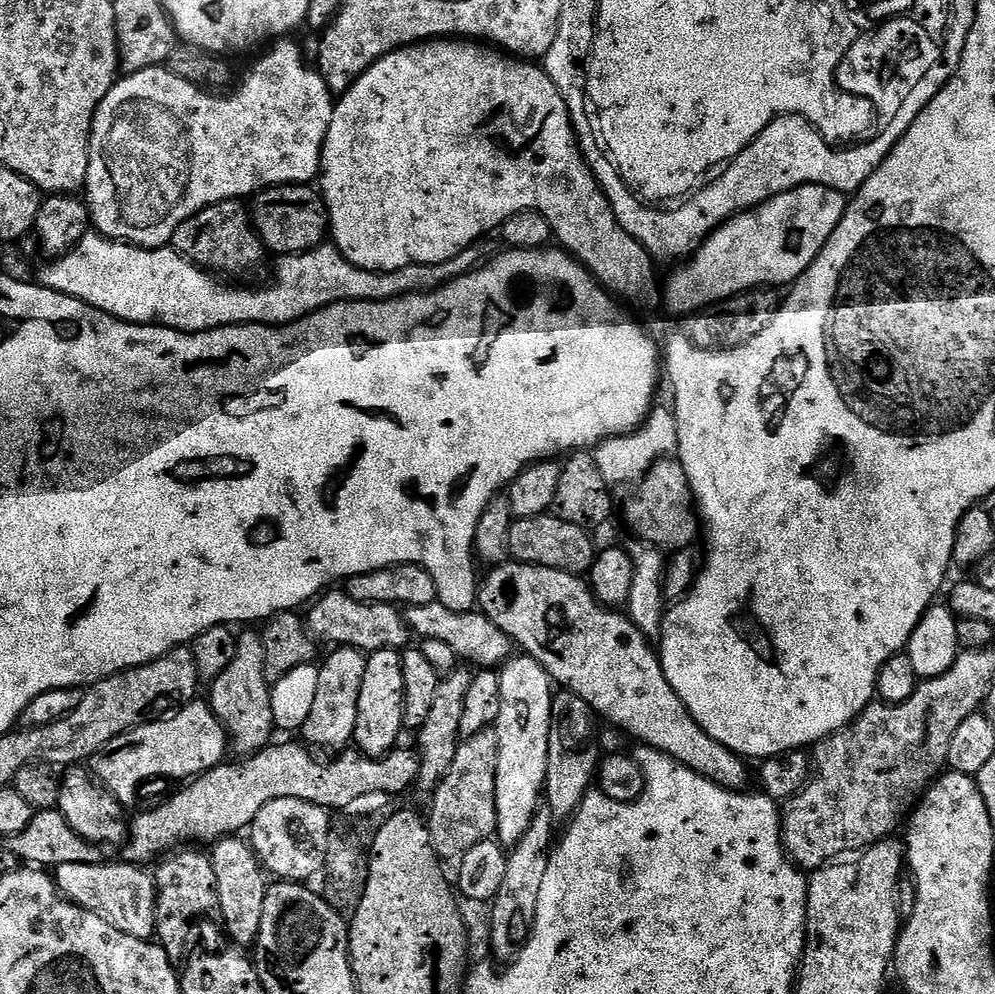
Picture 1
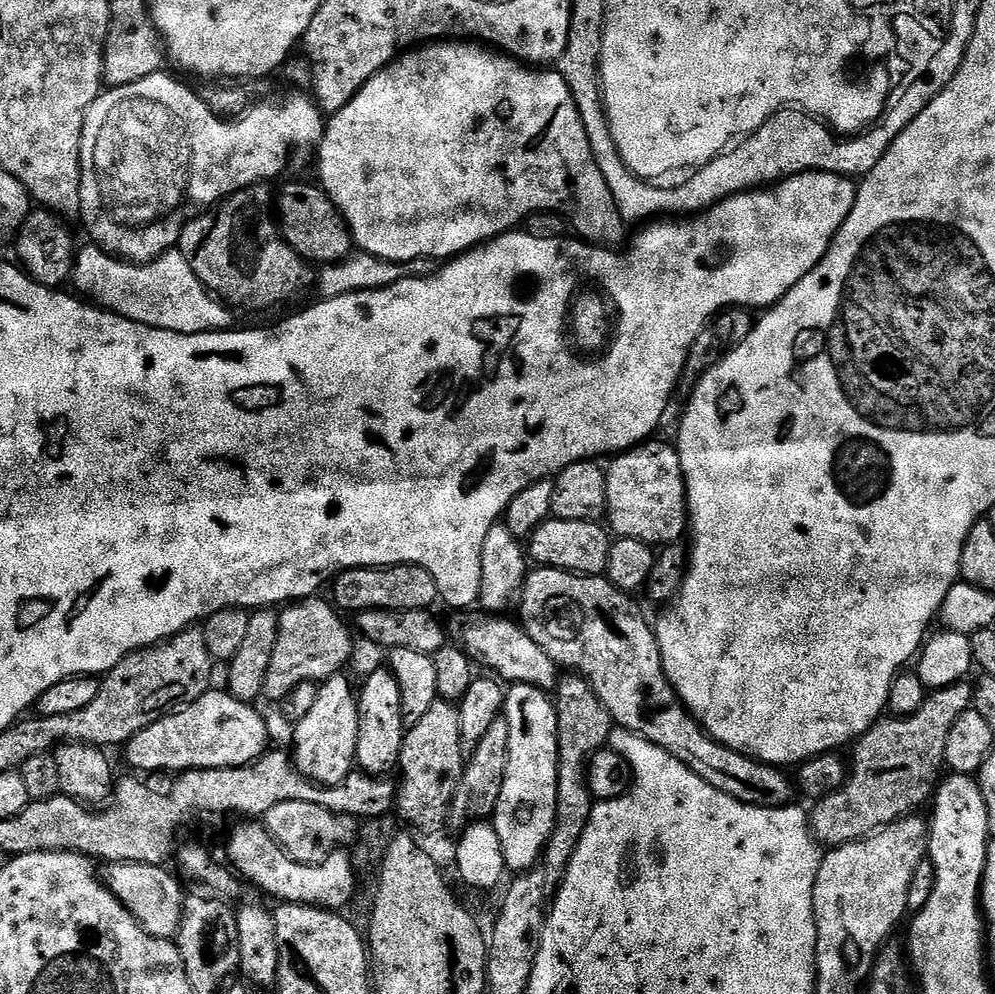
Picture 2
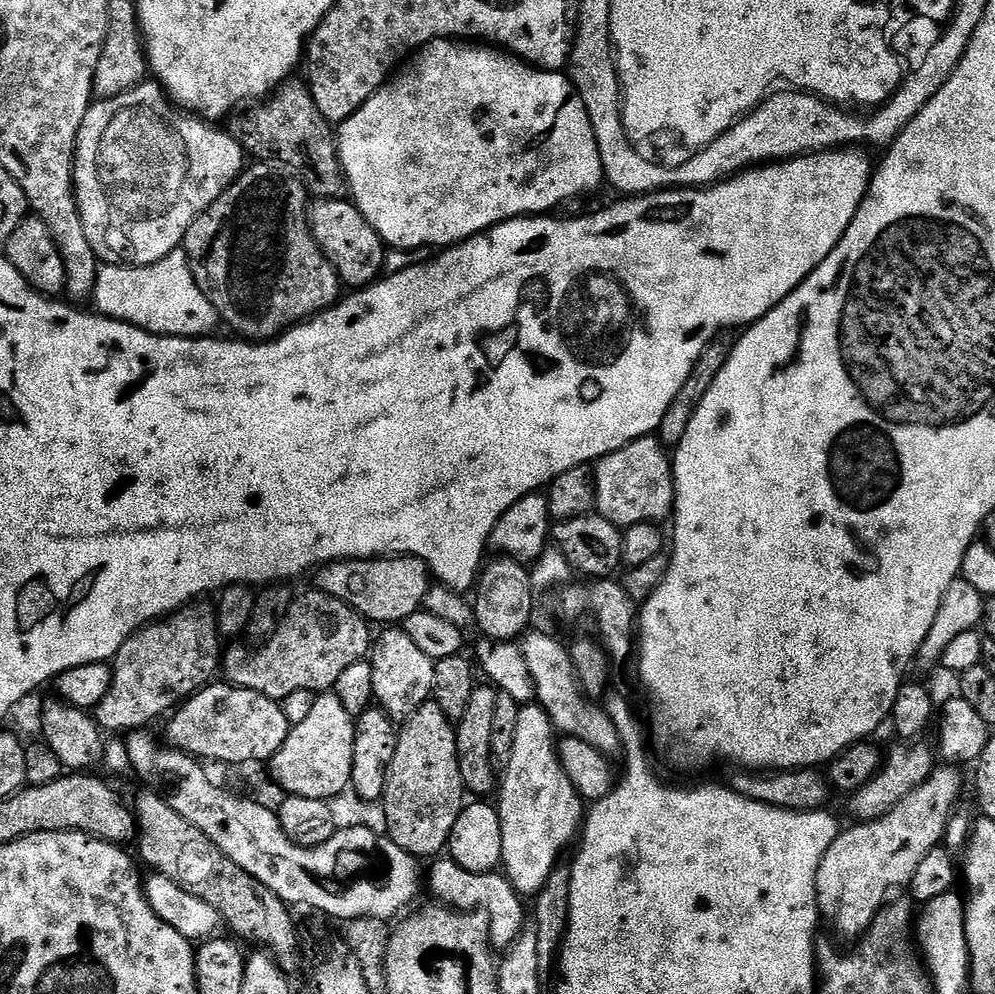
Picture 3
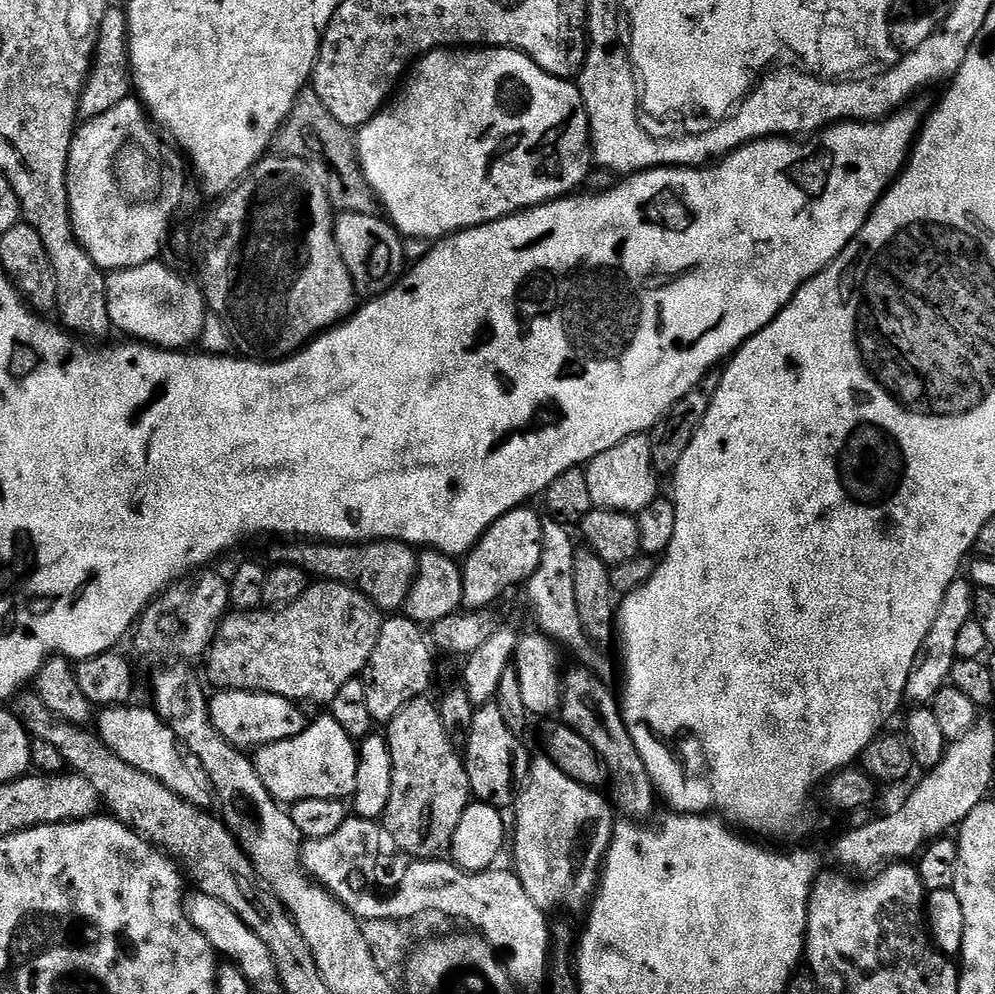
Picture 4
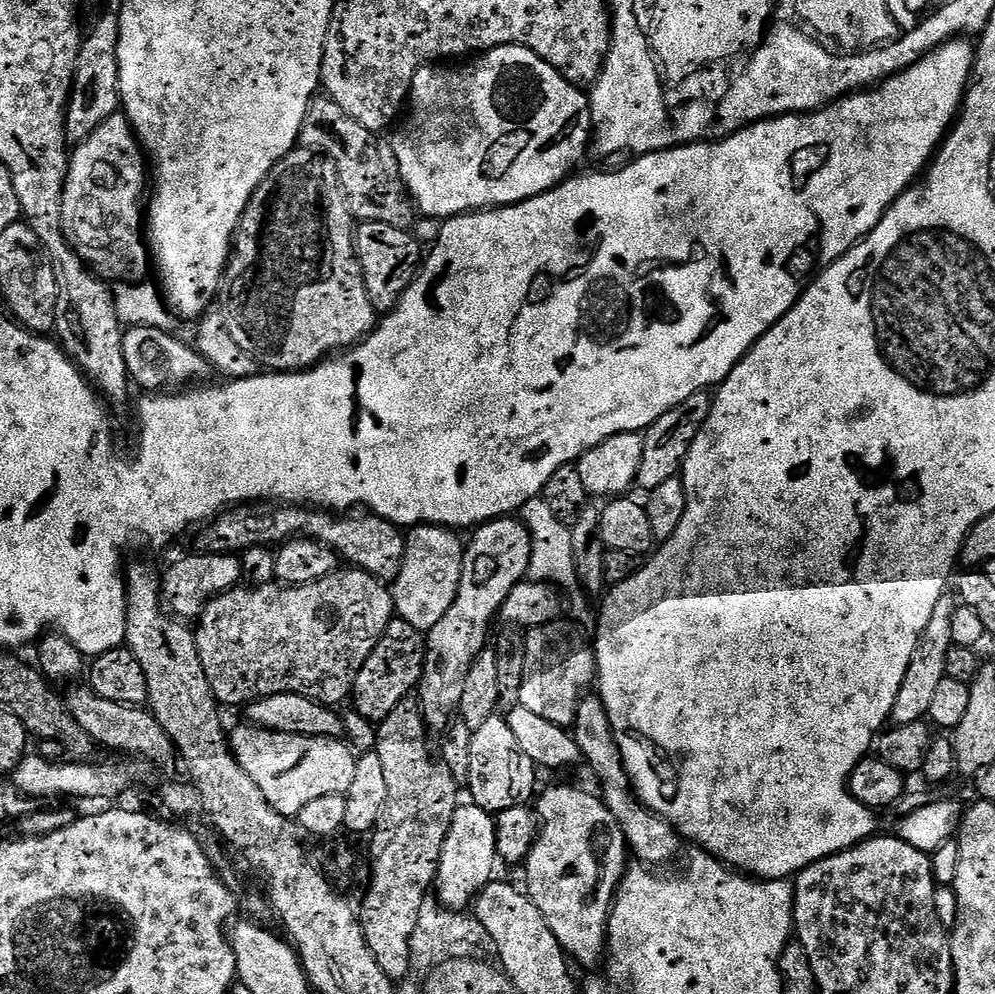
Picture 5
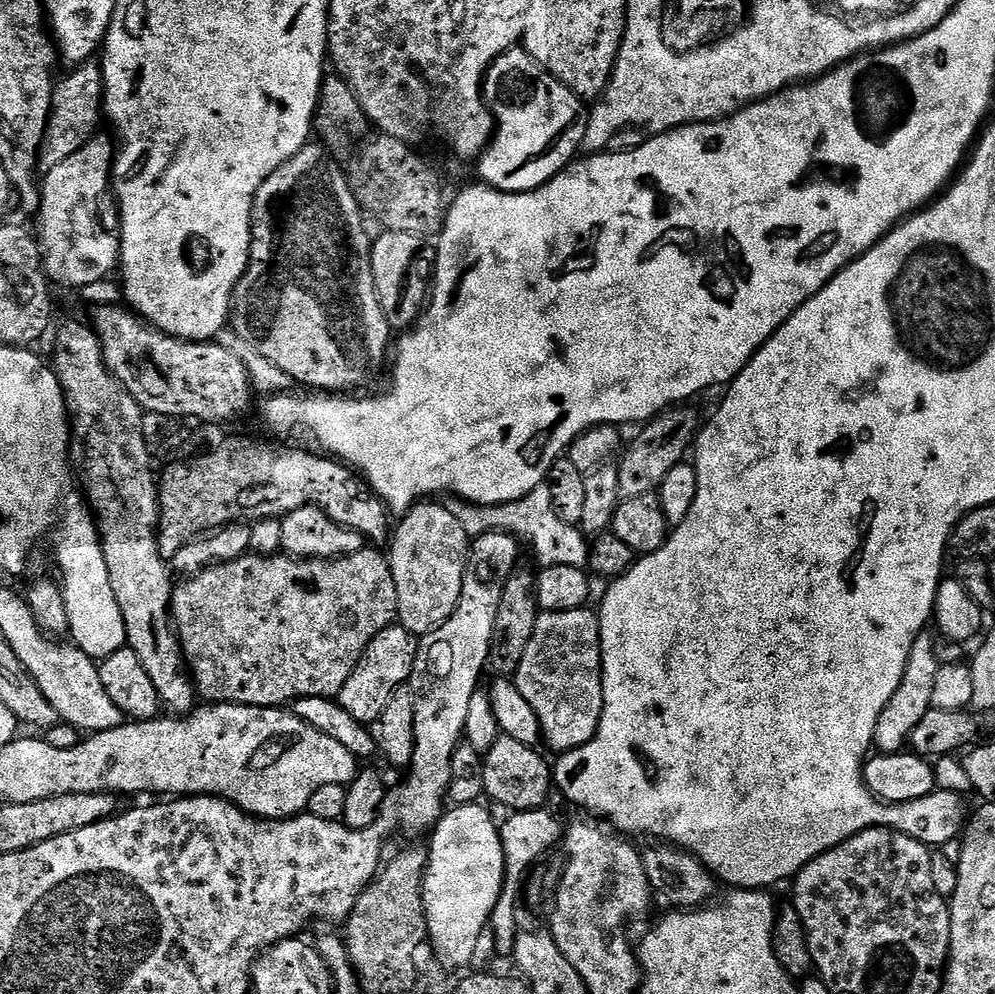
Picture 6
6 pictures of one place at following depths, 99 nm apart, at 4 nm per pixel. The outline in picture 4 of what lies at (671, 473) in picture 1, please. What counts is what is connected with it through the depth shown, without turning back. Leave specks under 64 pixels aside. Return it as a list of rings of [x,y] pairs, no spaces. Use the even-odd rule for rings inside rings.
[[[647,435],[627,436],[618,446],[602,450],[589,460],[584,473],[590,485],[590,498],[597,508],[609,508],[615,512],[639,514],[661,495],[658,473],[652,461],[653,441]]]

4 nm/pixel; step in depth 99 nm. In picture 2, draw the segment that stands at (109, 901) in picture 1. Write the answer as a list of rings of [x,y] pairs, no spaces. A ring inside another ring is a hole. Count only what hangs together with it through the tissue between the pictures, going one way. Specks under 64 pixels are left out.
[[[110,864],[106,868],[106,887],[146,931],[163,940],[175,937],[180,928],[180,914],[184,910],[181,881],[175,875],[172,877],[168,870],[158,864]]]

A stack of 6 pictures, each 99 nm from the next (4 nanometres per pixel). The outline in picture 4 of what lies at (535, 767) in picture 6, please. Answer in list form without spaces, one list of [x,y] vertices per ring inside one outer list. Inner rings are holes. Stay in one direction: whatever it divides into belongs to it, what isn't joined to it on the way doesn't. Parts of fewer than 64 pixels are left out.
[[[495,702],[477,707],[472,729],[468,732],[468,742],[462,749],[462,759],[472,796],[479,803],[491,804],[501,810],[507,809],[507,804],[509,807],[513,803],[518,791],[516,772],[523,773],[526,768],[524,748],[516,736],[519,735],[506,726],[506,720],[502,718],[502,712]]]

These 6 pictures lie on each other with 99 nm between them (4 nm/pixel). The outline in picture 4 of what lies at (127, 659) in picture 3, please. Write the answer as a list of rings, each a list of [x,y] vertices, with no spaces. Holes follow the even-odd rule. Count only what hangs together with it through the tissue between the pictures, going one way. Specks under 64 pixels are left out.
[[[205,566],[199,570],[193,570],[188,573],[188,575],[181,578],[181,580],[176,581],[174,584],[168,585],[155,600],[149,603],[148,607],[144,609],[142,615],[140,615],[139,620],[136,621],[134,625],[134,637],[136,636],[136,648],[144,656],[172,656],[168,658],[175,658],[180,662],[193,662],[199,658],[207,657],[208,647],[212,644],[212,640],[216,636],[216,632],[220,629],[220,623],[223,622],[224,617],[229,615],[230,612],[230,590],[228,589],[228,580],[225,577],[220,577],[218,573],[211,572],[213,569],[211,567]]]

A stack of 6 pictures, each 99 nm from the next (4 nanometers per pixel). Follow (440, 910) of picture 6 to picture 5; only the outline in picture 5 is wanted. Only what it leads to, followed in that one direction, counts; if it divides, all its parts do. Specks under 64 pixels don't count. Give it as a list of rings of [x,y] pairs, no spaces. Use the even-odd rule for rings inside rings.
[[[471,802],[465,803],[457,808],[450,834],[446,834],[438,877],[439,901],[454,911],[461,911],[466,905],[469,907],[480,889],[493,879],[492,871],[496,864],[496,822],[493,813],[483,812]]]

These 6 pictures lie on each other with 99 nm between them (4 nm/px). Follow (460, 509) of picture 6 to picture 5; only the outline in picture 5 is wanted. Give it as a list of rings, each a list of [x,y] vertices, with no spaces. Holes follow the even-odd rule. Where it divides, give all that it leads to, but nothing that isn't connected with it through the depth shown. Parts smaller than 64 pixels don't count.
[[[542,496],[531,499],[520,508],[518,513],[519,519],[527,526],[529,534],[531,534],[531,565],[528,568],[529,579],[534,581],[542,581],[544,583],[555,584],[563,591],[568,590],[572,595],[568,598],[570,612],[572,608],[572,617],[581,627],[591,627],[596,620],[594,610],[588,606],[589,597],[582,593],[577,580],[577,570],[574,566],[574,550],[571,547],[572,532],[569,525],[558,520],[551,513],[550,506]]]

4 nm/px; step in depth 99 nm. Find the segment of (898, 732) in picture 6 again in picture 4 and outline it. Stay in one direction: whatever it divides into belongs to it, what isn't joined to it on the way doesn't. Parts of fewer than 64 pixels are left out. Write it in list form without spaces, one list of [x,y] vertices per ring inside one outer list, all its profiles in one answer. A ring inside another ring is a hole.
[[[958,578],[946,586],[946,598],[942,598],[942,606],[938,610],[938,618],[934,618],[934,626],[930,626],[930,634],[922,641],[922,647],[914,658],[914,666],[910,670],[910,678],[906,678],[904,700],[912,706],[931,705],[932,699],[949,683],[952,667],[958,659],[958,633],[966,622],[974,619],[977,589],[971,579]]]

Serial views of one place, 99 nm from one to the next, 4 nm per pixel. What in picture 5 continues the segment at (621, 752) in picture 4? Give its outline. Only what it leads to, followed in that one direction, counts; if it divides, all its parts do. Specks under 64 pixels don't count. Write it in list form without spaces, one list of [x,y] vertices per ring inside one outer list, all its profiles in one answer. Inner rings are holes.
[[[588,694],[580,701],[574,735],[580,747],[581,757],[586,764],[588,760],[593,774],[600,779],[599,795],[602,797],[604,805],[610,810],[610,814],[614,814],[624,835],[624,841],[628,843],[631,855],[635,859],[637,856],[640,859],[637,861],[644,866],[660,866],[656,864],[670,863],[680,852],[682,837],[670,821],[663,820],[657,812],[646,807],[640,797],[636,795],[610,724],[610,714],[604,703],[601,702],[599,695]]]

